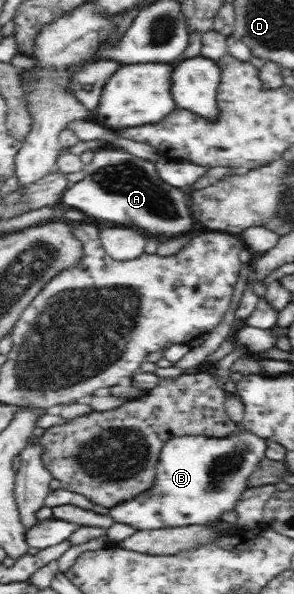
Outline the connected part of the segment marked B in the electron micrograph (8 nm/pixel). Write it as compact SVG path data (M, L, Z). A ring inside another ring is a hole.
M241 428L233 436L227 437L203 435L171 437L163 444L159 464L156 466L156 479L152 487L139 496L110 508L109 515L115 523L130 524L137 531L209 524L215 518L219 518L221 512L235 508L242 493L249 489L247 476L250 476L251 472L254 472L255 468L258 468L259 464L263 462L267 448L267 440Z

